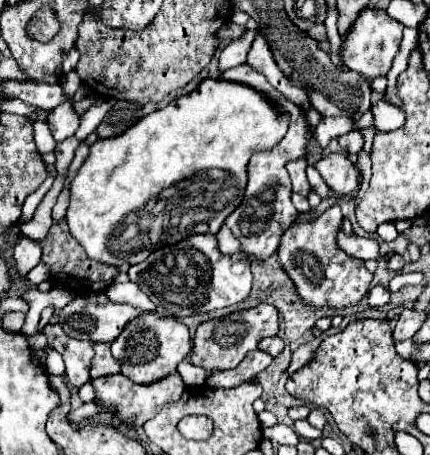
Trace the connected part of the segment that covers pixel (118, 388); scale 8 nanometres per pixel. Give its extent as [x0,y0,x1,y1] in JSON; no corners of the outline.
[92,373,184,429]

